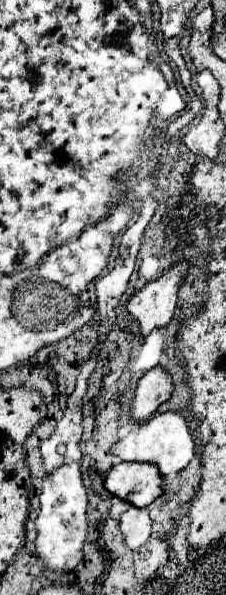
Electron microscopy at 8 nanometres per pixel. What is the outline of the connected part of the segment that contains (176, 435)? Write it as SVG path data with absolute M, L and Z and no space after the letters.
M168 411L168 413L160 413L160 415L150 417L150 421L140 423L134 431L130 431L124 439L120 439L112 447L112 453L120 461L152 463L152 465L158 467L162 477L168 477L172 473L182 471L192 461L192 457L194 457L194 441L192 441L192 435L190 435L182 415Z

